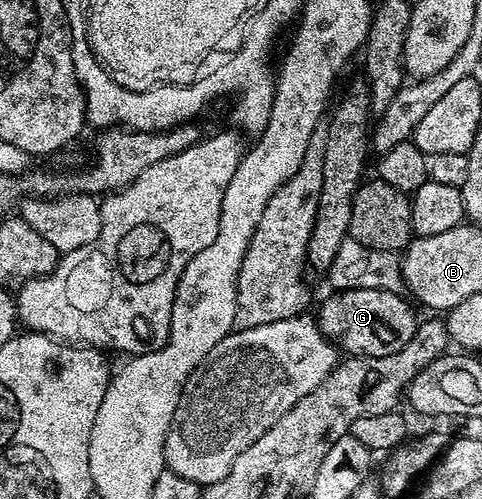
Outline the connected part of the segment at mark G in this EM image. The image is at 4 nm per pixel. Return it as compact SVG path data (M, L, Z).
M355 288L345 292L336 290L320 304L320 313L315 313L314 319L320 326L320 332L330 341L335 341L345 353L353 356L373 356L382 358L386 354L398 354L410 338L414 338L418 327L416 312L403 300L400 292L387 292L377 288Z

